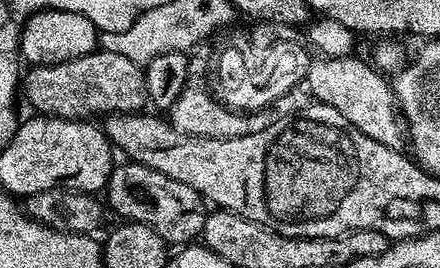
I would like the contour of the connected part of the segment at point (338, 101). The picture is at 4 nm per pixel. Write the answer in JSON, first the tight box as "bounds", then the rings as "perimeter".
{"bounds":[305,54,407,151],"perimeter":[[[352,54],[345,57],[319,56],[312,59],[305,81],[306,87],[316,101],[339,110],[363,134],[400,151],[406,145],[407,138],[392,85],[374,65],[357,57]]]}

